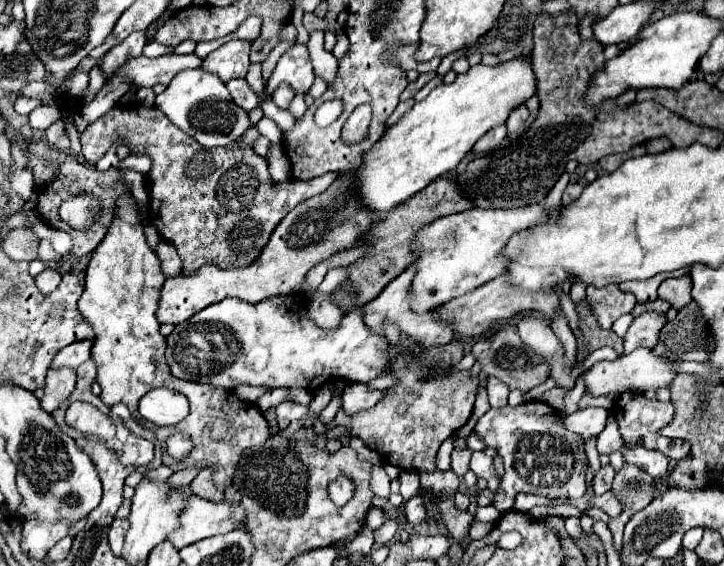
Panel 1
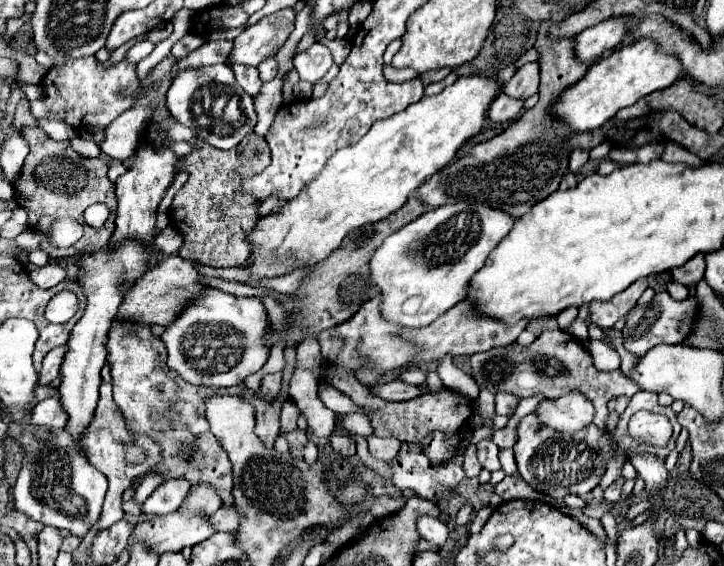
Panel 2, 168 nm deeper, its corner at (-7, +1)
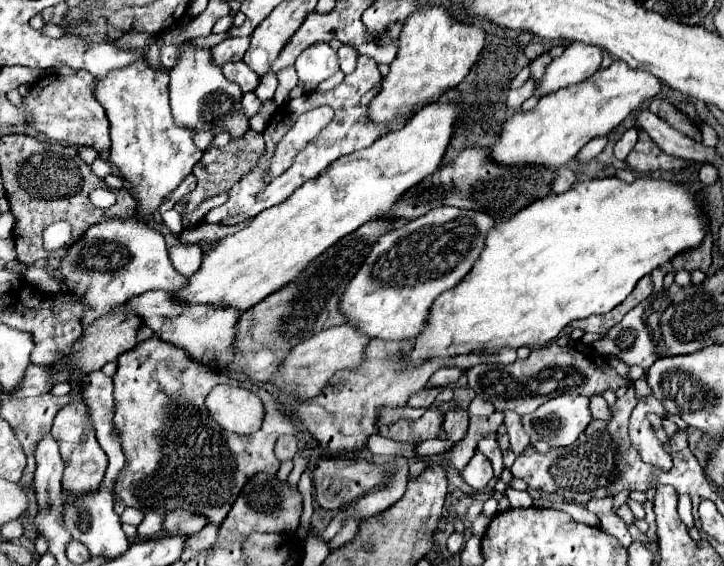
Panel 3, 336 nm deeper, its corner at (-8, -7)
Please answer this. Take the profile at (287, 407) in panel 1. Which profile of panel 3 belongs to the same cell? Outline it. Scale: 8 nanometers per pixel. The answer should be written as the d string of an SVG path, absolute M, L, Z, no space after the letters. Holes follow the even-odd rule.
M281 436L275 444L275 454L279 460L291 460L297 454L297 438L295 436Z

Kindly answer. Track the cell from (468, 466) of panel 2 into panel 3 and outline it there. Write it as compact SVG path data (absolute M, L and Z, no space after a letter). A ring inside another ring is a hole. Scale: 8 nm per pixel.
M475 452L475 456L469 460L469 464L465 466L465 470L461 472L463 480L475 488L475 490L483 490L487 486L487 482L493 478L493 468L491 462L481 454Z

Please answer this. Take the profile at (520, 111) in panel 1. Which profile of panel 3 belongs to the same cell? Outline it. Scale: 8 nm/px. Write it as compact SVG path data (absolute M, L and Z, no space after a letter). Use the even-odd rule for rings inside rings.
M543 54L539 58L535 58L531 64L529 64L529 70L531 70L531 78L535 80L535 86L539 86L543 74L545 74L545 68L551 64L551 56L549 54Z

